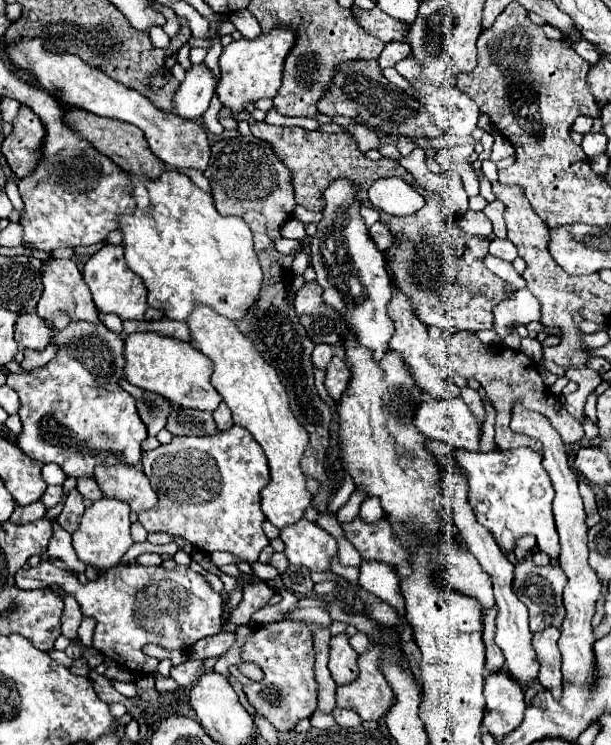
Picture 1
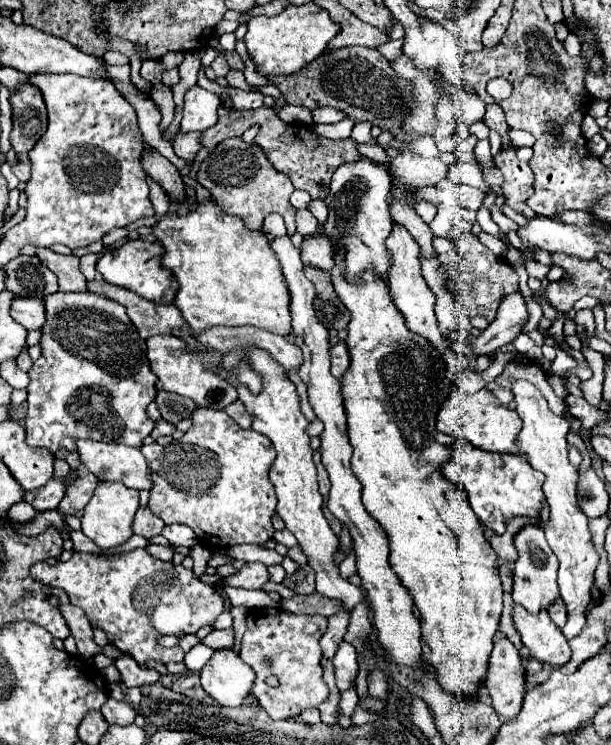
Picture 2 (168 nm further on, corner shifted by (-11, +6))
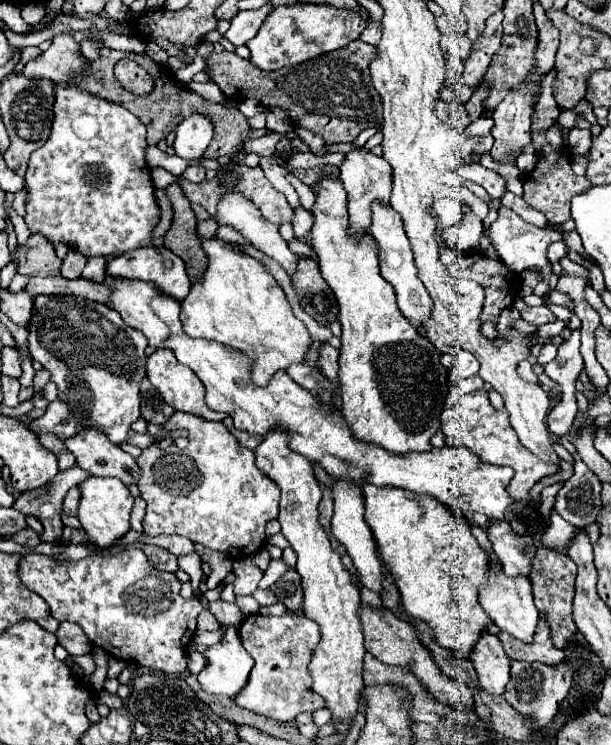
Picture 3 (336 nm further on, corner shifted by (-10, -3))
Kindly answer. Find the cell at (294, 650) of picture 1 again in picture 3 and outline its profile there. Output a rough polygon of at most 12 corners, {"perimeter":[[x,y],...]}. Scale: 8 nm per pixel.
{"perimeter":[[250,615],[240,639],[256,661],[234,695],[276,721],[322,707],[308,663],[318,625]]}

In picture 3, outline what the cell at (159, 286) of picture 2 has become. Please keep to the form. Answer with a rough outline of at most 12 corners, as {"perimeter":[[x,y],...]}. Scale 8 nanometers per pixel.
{"perimeter":[[166,247],[114,257],[108,275],[154,283],[182,301],[184,263]]}

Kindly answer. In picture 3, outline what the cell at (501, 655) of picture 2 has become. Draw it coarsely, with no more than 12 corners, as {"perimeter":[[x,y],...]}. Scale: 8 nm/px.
{"perimeter":[[482,631],[470,653],[482,689],[504,693],[510,659],[494,633]]}

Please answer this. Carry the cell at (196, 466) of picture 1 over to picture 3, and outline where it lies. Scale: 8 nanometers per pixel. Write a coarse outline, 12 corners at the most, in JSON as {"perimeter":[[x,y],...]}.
{"perimeter":[[176,411],[136,459],[150,535],[232,559],[266,545],[280,489],[224,423]]}

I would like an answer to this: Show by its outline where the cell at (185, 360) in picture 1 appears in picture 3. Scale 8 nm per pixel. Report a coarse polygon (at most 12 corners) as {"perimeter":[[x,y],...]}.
{"perimeter":[[170,349],[148,357],[146,375],[176,411],[208,421],[226,415],[204,401],[204,385]]}

